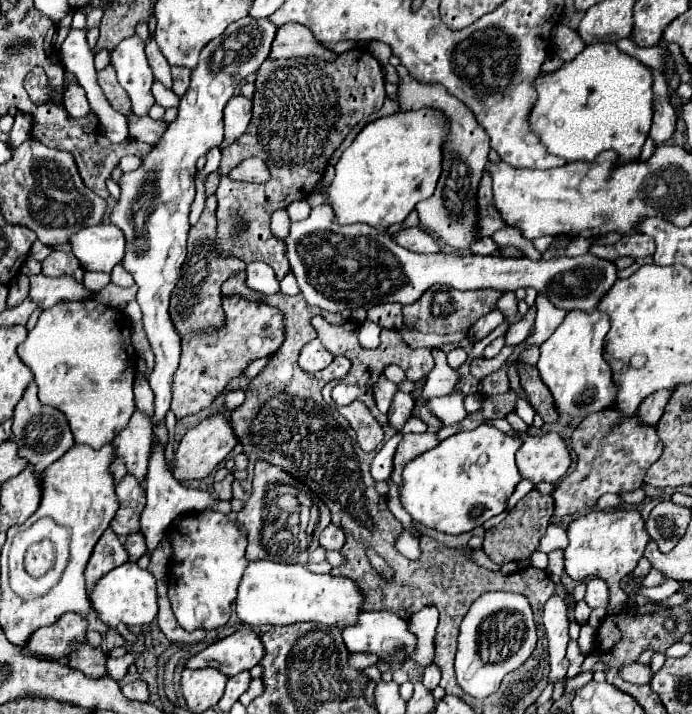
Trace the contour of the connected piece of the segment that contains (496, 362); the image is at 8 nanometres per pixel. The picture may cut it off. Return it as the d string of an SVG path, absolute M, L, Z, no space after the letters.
M517 345L504 346L501 352L491 359L475 359L473 365L471 365L471 373L473 373L473 377L483 379L483 377L487 377L487 375L491 375L491 373L500 369L511 353L513 353L515 347L517 347Z

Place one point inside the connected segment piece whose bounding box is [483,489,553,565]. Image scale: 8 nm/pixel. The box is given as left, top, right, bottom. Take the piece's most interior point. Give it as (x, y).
(516, 537)

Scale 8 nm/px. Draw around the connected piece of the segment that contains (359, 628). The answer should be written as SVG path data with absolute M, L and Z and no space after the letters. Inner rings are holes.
M365 611L357 617L353 625L347 625L343 629L343 641L349 649L349 653L375 653L383 661L389 663L405 663L415 649L415 635L409 633L407 621L399 619L391 611Z

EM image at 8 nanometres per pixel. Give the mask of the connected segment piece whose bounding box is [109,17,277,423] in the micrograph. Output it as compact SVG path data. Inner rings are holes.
M243 17L239 21L235 21L231 27L227 27L227 31L223 35L219 35L217 39L213 39L211 43L207 43L207 47L203 47L201 51L201 59L199 65L193 69L191 75L191 85L187 89L187 93L181 97L181 105L179 105L179 113L177 119L165 129L165 133L159 137L159 141L153 145L153 149L143 157L143 165L135 171L123 173L121 179L117 181L119 189L121 189L121 197L117 201L117 205L113 207L109 219L113 225L117 225L127 239L127 247L125 247L125 257L121 261L123 269L129 271L135 279L135 285L139 287L137 291L137 303L143 311L143 325L145 325L145 333L149 337L151 349L155 353L155 371L149 379L149 385L155 393L155 415L153 415L153 423L165 419L165 413L169 411L169 403L171 403L171 375L175 373L177 365L179 365L179 355L181 355L181 339L179 333L173 327L173 321L169 317L169 299L171 293L179 281L181 275L181 265L187 257L185 251L185 241L187 241L187 233L189 233L189 207L193 203L195 197L195 163L201 155L205 155L209 149L219 147L223 143L223 107L227 105L227 101L233 97L235 87L251 73L255 73L259 69L259 65L267 59L269 51L271 51L271 43L275 39L275 31L277 27L269 21L269 19L251 19L251 17ZM151 181L155 185L155 197L153 197L153 207L151 213L147 217L147 227L143 231L135 229L133 223L133 203L139 197L139 193L143 191L145 183Z

